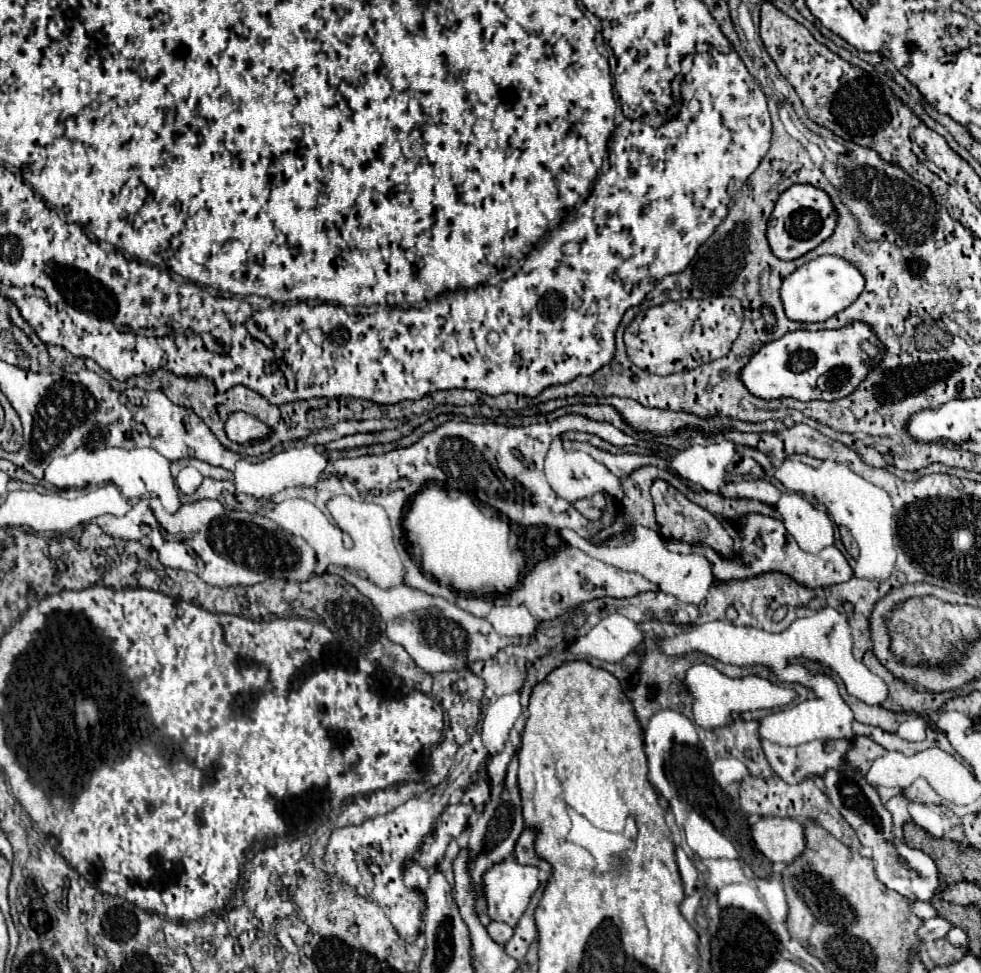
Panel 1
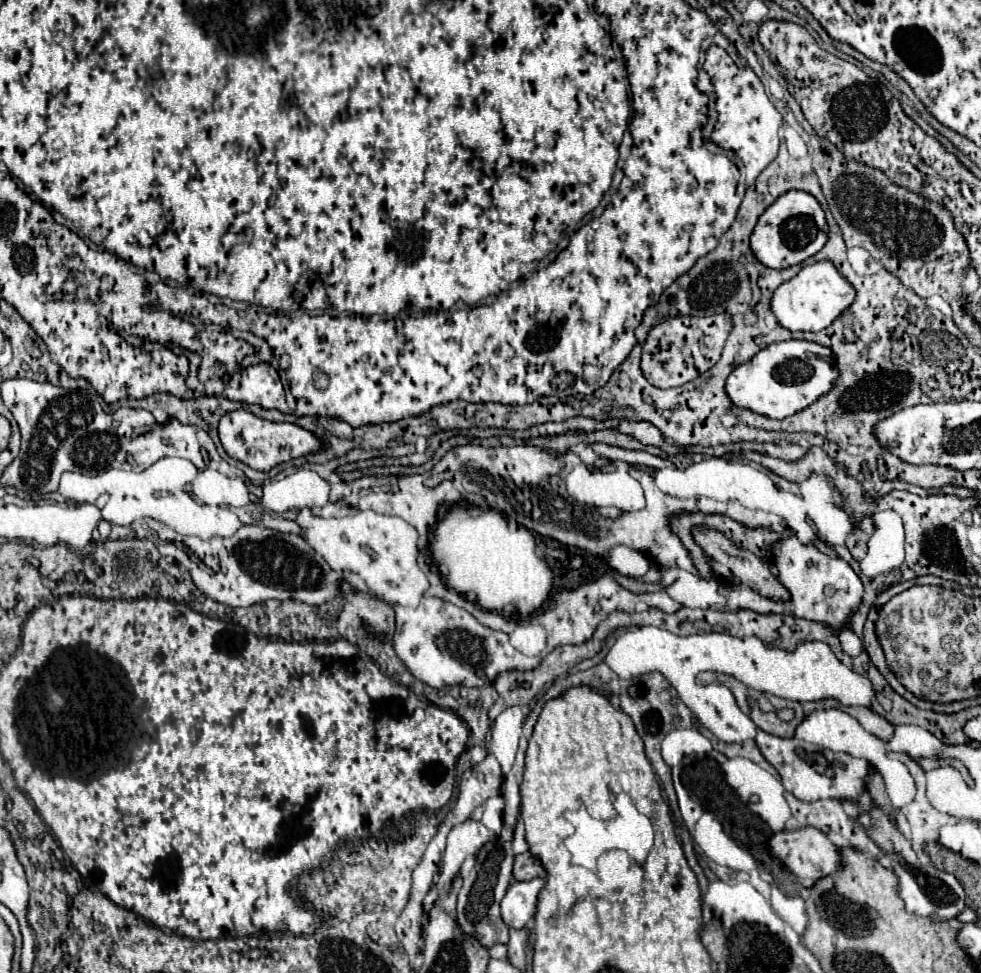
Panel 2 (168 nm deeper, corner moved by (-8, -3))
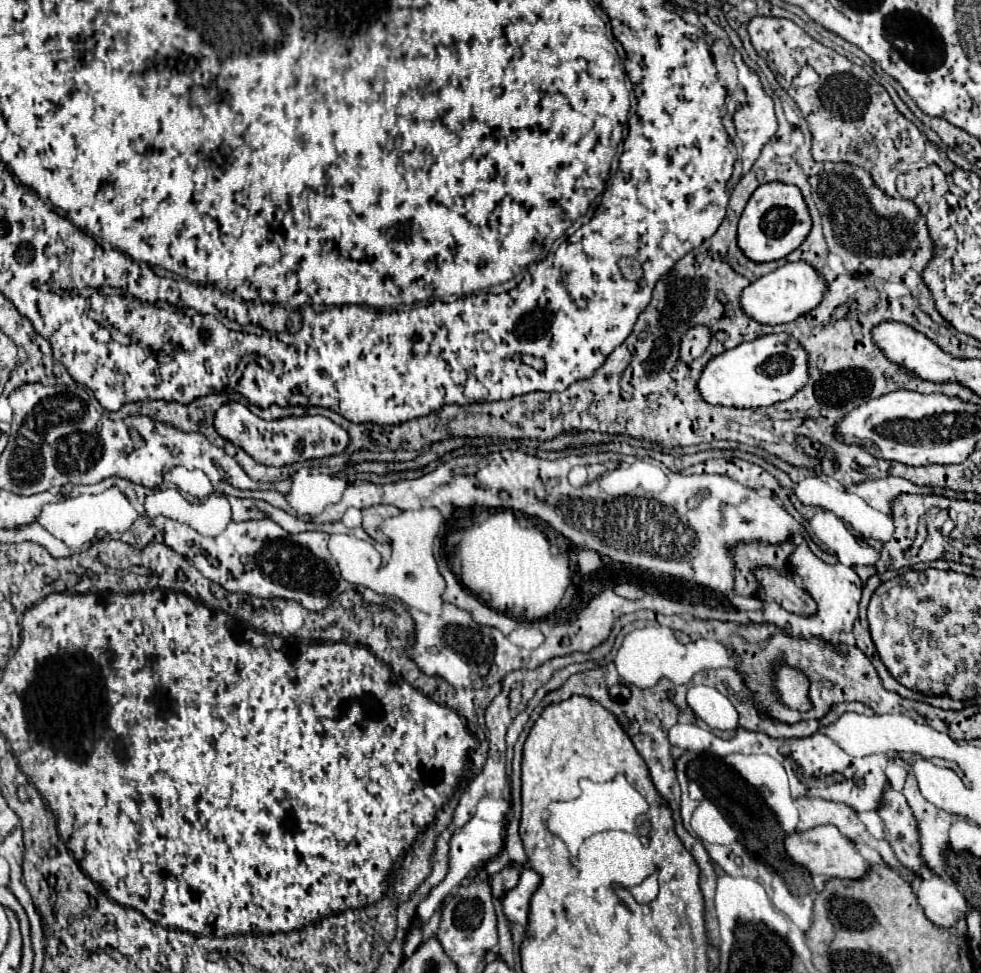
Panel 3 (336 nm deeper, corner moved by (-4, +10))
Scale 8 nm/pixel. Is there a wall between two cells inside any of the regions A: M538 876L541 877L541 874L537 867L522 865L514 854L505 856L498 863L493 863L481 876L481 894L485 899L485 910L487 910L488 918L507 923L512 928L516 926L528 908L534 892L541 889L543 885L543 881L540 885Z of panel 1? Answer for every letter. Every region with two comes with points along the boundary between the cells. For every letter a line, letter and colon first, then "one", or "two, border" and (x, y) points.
A: one

